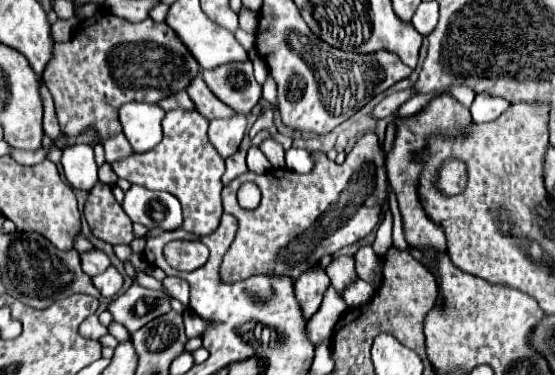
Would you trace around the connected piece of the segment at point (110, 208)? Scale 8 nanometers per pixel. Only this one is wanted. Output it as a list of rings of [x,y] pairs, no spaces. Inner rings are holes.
[[[97,184],[85,204],[85,218],[91,232],[109,244],[129,244],[133,236],[133,222],[121,210],[107,184]]]

